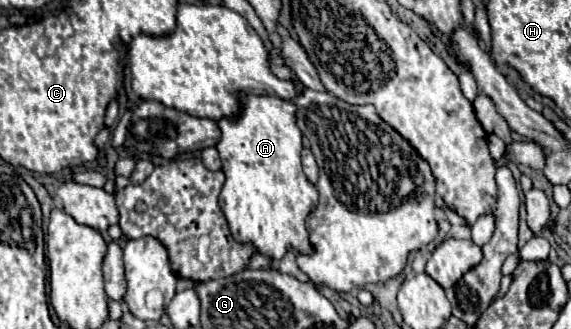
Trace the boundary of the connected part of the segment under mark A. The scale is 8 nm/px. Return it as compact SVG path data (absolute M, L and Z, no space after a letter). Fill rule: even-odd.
M243 95L241 107L233 117L217 121L221 139L217 151L223 161L225 185L219 207L227 217L233 237L253 243L257 253L281 259L291 247L311 253L305 217L317 207L317 189L301 169L301 139L297 107L289 99L269 95Z

